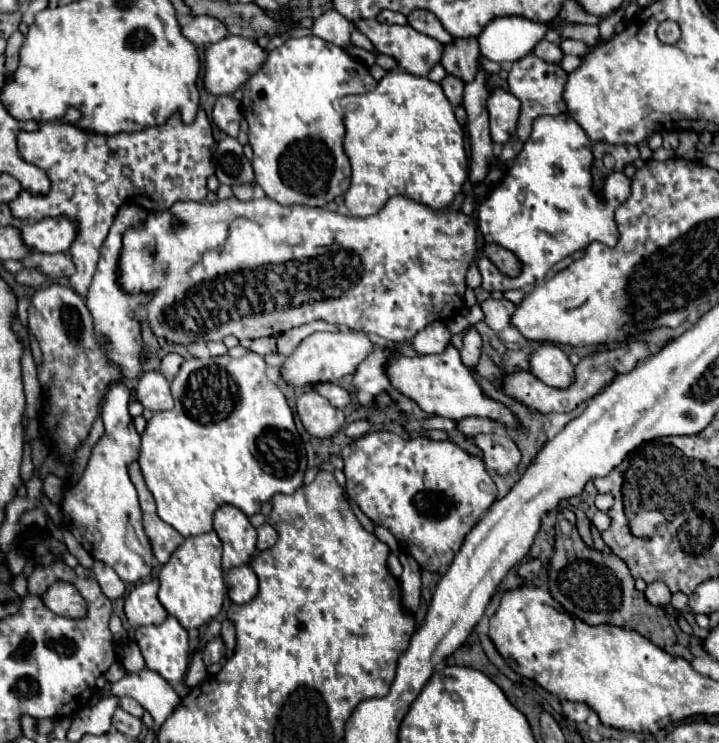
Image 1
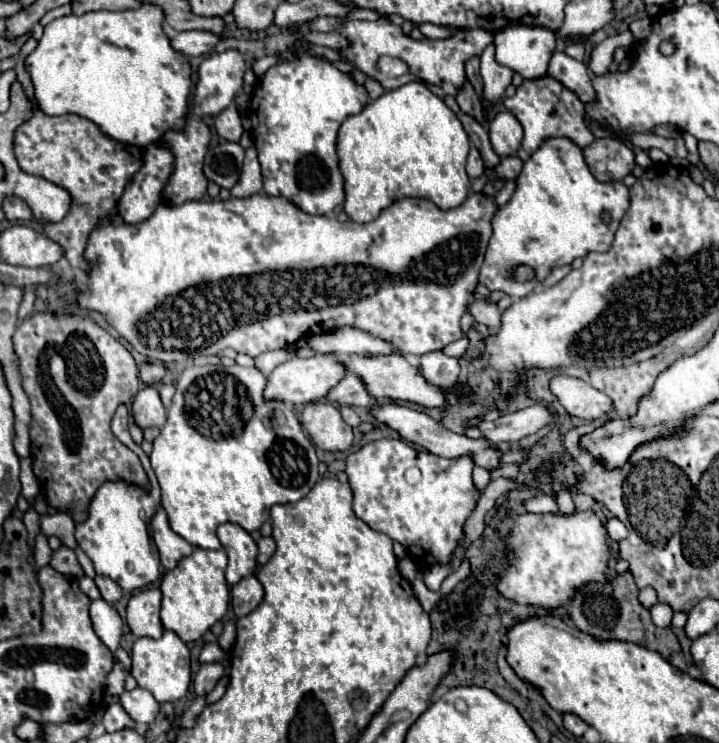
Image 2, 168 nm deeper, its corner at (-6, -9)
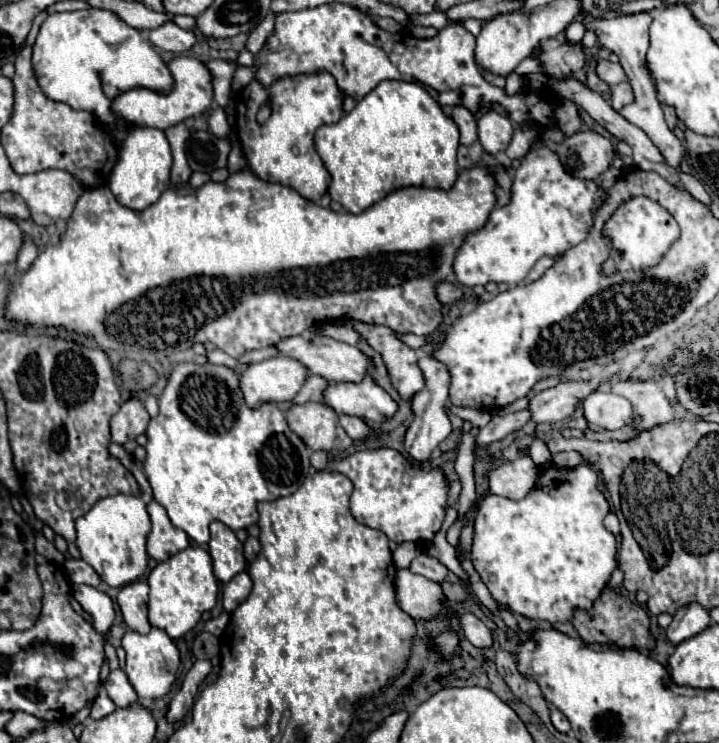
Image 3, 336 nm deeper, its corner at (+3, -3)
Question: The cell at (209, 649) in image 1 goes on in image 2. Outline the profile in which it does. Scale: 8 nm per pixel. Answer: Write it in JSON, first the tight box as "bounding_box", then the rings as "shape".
{"bounding_box":[195,663,223,695],"shape":[[[207,663],[207,665],[201,665],[199,673],[195,675],[195,693],[197,695],[207,695],[215,683],[223,677],[223,665],[221,663]]]}

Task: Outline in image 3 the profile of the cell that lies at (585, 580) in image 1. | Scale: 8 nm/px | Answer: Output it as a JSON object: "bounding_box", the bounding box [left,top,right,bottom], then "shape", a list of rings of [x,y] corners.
{"bounding_box":[574,589,656,653],"shape":[[[604,589],[600,599],[594,601],[594,609],[590,611],[578,611],[574,615],[574,627],[580,633],[584,643],[600,643],[600,645],[616,645],[620,649],[638,649],[642,653],[650,653],[656,647],[654,637],[650,635],[650,619],[646,615],[646,611],[628,601],[622,595],[616,595],[612,589]]]}

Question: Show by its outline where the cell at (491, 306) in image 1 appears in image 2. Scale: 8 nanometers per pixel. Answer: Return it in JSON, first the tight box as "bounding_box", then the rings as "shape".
{"bounding_box":[469,299,501,331],"shape":[[[475,299],[469,305],[469,313],[475,317],[477,323],[487,325],[491,331],[497,331],[501,325],[501,309],[487,299]]]}

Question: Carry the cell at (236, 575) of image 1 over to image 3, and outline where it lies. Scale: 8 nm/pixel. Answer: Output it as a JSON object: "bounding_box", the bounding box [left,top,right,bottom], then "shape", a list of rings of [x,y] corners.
{"bounding_box":[222,573,252,613],"shape":[[[238,573],[234,579],[230,579],[226,585],[224,585],[224,591],[222,591],[222,605],[228,613],[232,613],[246,597],[248,593],[252,591],[252,581],[248,577],[248,573]]]}

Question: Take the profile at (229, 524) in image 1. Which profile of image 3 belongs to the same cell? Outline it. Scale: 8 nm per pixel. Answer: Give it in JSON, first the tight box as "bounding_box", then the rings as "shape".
{"bounding_box":[208,521,246,583],"shape":[[[214,521],[210,525],[210,533],[212,539],[208,543],[208,553],[214,563],[214,575],[218,581],[228,583],[236,573],[242,573],[246,569],[242,543],[236,539],[234,531],[220,521]]]}

